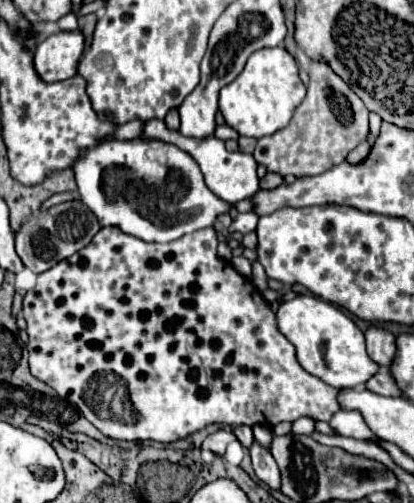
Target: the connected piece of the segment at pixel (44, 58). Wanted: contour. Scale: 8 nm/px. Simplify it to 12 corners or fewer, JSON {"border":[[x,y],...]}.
{"border":[[79,30],[37,44],[33,66],[41,80],[77,74],[83,54]]}

